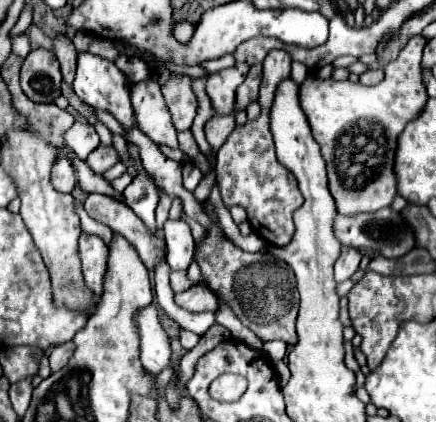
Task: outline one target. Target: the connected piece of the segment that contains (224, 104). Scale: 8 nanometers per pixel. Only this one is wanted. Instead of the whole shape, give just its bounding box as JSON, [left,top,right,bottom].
[207,62,249,116]

